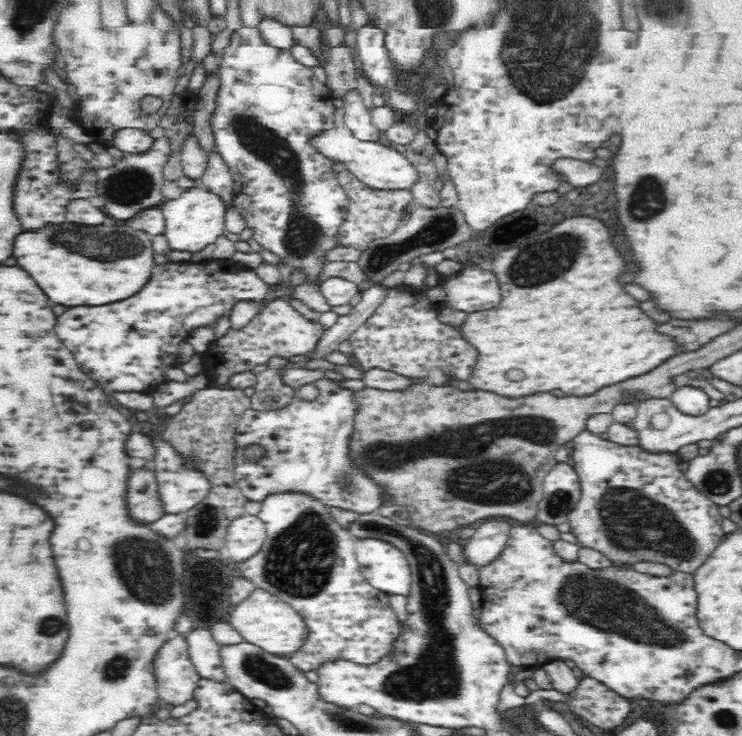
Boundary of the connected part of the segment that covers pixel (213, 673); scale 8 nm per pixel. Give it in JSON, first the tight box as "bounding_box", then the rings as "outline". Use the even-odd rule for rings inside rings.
{"bounding_box":[187,628,224,680],"outline":[[[195,628],[187,632],[188,655],[196,672],[201,677],[224,680],[224,670],[221,665],[220,647],[212,638],[208,629]]]}

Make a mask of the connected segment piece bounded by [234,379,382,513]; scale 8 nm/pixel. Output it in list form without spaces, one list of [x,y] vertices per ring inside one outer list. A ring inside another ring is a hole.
[[[323,379],[316,381],[320,396],[316,402],[304,402],[294,398],[284,408],[270,412],[254,412],[246,409],[235,432],[234,444],[237,452],[235,456],[235,481],[241,493],[252,501],[260,502],[262,497],[270,491],[285,491],[288,489],[308,491],[322,504],[352,509],[356,513],[363,513],[382,505],[379,490],[375,484],[361,474],[356,474],[351,466],[344,462],[344,440],[351,431],[351,414],[353,404],[349,400],[350,390],[338,388],[333,381]],[[260,443],[266,447],[268,456],[260,464],[246,462],[239,452],[242,445]]]

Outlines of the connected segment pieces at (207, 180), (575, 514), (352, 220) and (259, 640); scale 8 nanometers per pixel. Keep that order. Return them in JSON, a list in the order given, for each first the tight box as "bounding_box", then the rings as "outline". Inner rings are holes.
[{"bounding_box":[200,152,235,208],"outline":[[[215,152],[208,156],[207,167],[200,185],[210,194],[217,196],[224,208],[230,208],[235,200],[232,190],[232,179],[221,158]]]},{"bounding_box":[567,430,722,572],"outline":[[[584,430],[571,438],[568,464],[577,476],[580,500],[568,513],[567,522],[579,545],[594,547],[611,562],[636,562],[638,560],[663,564],[671,570],[692,572],[704,562],[710,552],[722,542],[722,514],[720,505],[710,500],[700,487],[694,485],[685,471],[678,468],[679,457],[672,451],[654,451],[636,446],[620,446],[608,442],[601,434]]]},{"bounding_box":[338,167,412,251],"outline":[[[339,167],[338,180],[349,198],[349,210],[346,221],[340,226],[339,243],[348,246],[356,246],[359,251],[366,248],[376,238],[384,238],[394,232],[398,226],[399,214],[412,202],[411,191],[408,190],[376,190],[364,184],[350,170]]]},{"bounding_box":[226,589,307,658],"outline":[[[262,589],[252,592],[234,607],[230,607],[226,621],[239,633],[244,642],[272,656],[291,658],[302,648],[307,629],[303,618],[287,602]]]}]

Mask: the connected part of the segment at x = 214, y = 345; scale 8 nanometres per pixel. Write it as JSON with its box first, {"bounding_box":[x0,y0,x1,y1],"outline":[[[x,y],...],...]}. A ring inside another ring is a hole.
{"bounding_box":[202,297,322,387],"outline":[[[287,297],[274,298],[242,326],[231,325],[224,334],[214,336],[208,350],[202,353],[202,370],[212,384],[220,387],[233,374],[251,371],[257,365],[270,363],[273,359],[288,360],[304,354],[322,331],[319,323],[306,320],[294,310]]]}

